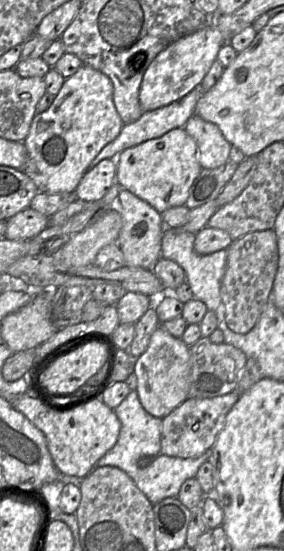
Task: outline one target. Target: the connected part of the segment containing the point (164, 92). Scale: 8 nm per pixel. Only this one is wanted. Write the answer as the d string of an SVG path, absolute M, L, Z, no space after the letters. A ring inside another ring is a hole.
M210 21L201 29L168 45L157 54L147 68L139 90L139 103L144 112L155 110L181 99L200 86L211 65L217 60L220 48L228 43Z

